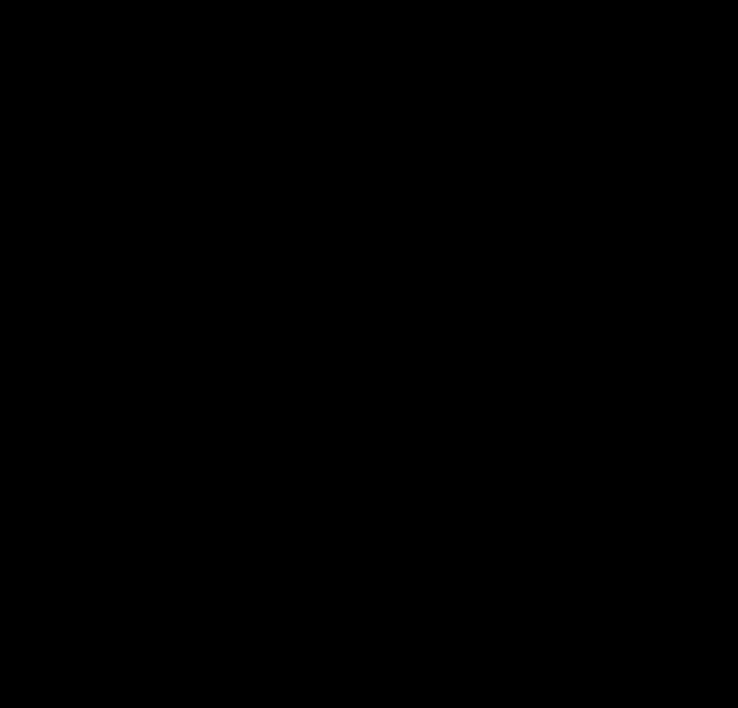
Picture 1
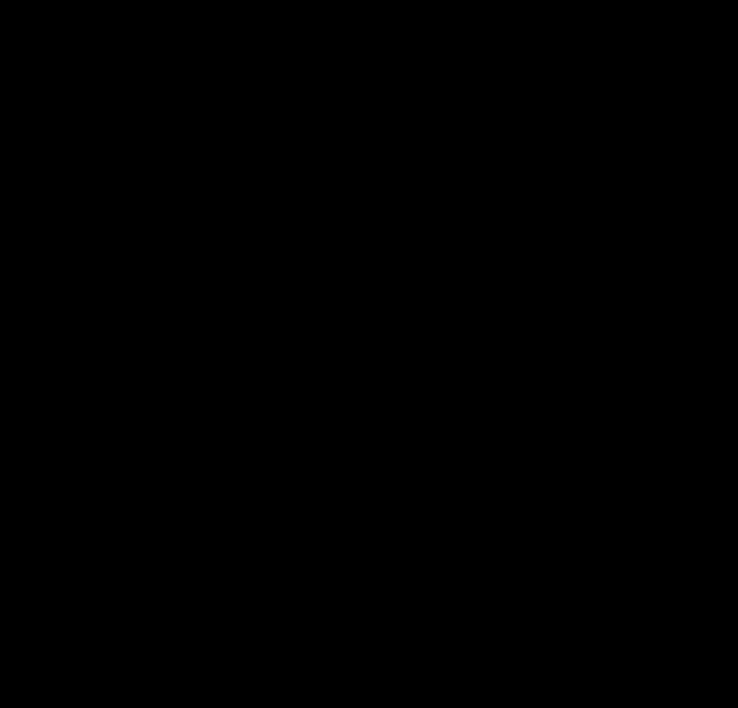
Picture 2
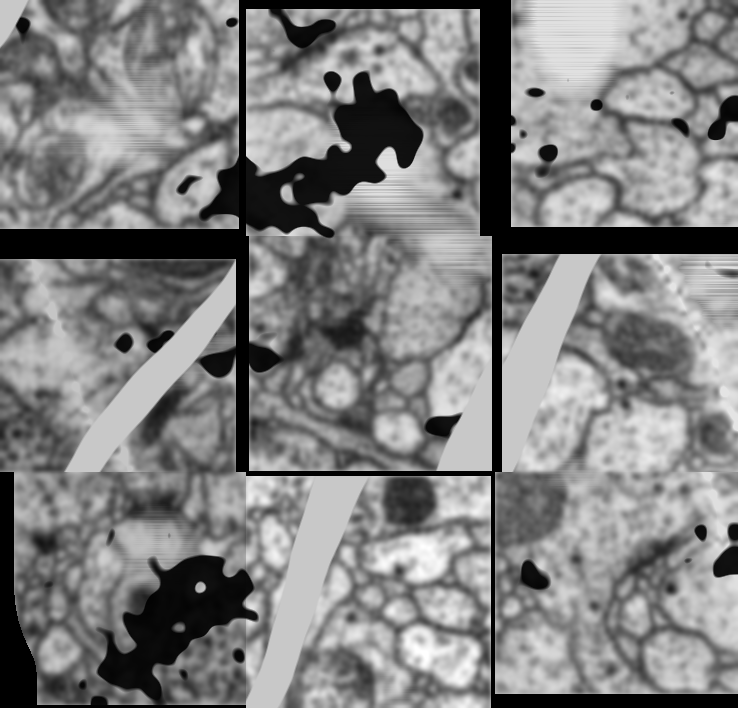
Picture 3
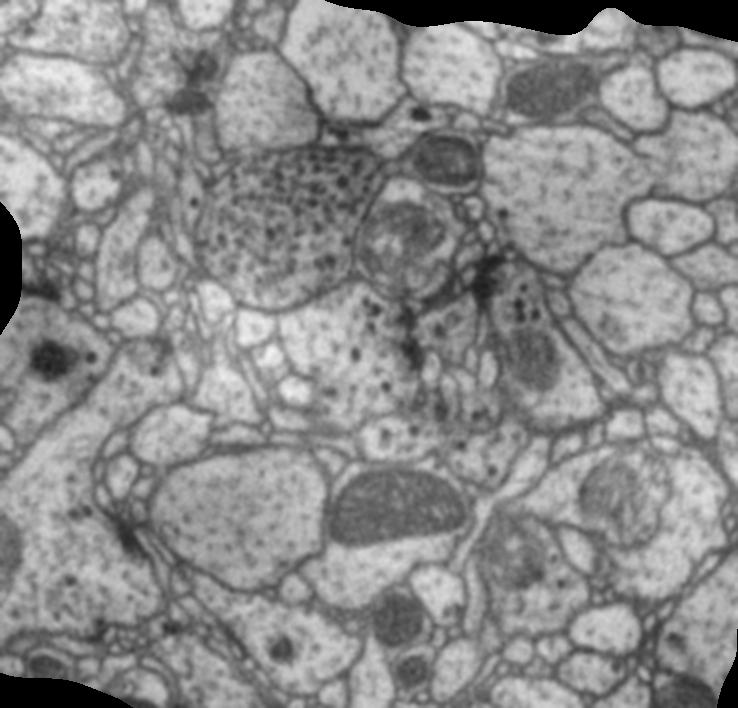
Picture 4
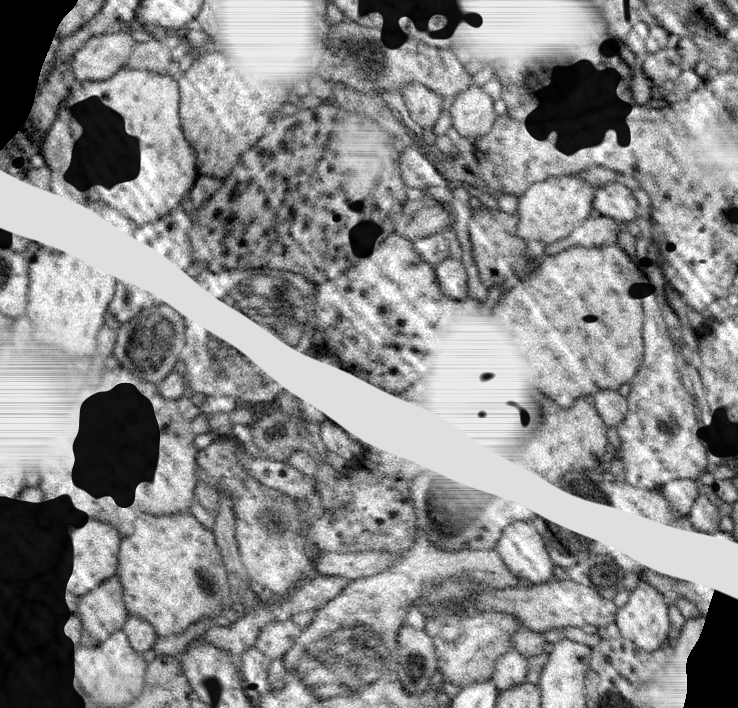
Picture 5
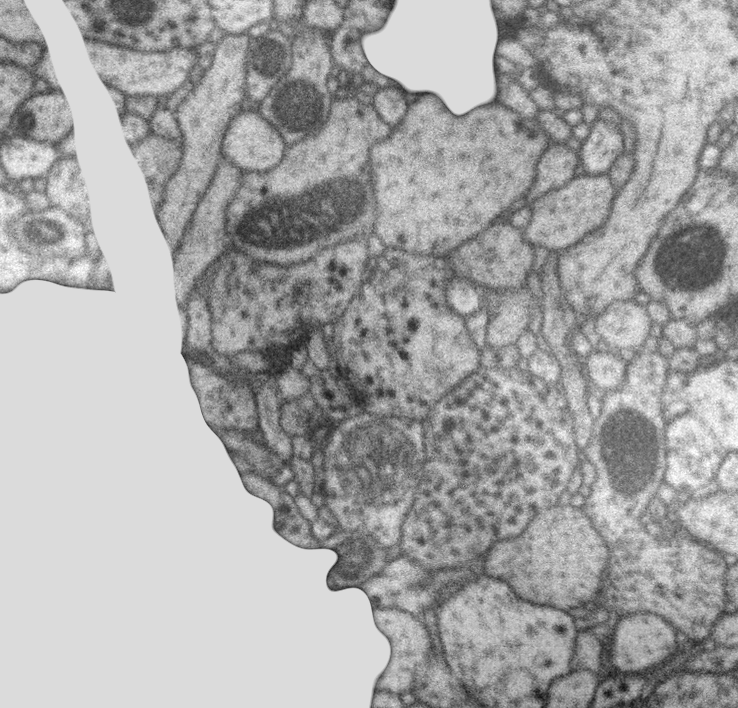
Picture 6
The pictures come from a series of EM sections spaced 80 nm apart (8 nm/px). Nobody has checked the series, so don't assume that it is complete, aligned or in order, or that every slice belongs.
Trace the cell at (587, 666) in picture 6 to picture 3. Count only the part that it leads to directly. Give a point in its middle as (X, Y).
(410, 379)

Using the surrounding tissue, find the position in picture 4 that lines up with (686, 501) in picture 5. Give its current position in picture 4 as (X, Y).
(341, 703)

